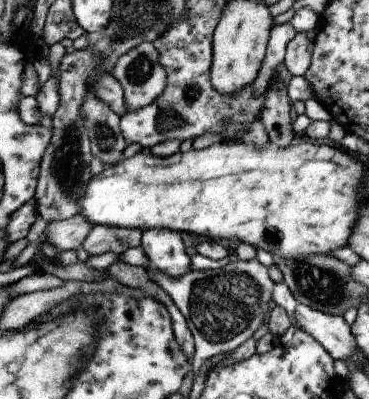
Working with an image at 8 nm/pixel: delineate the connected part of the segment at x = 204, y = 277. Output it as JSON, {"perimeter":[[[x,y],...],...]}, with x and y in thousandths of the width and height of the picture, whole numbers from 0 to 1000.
{"perimeter":[[[382,617],[355,619],[350,629],[325,637],[317,657],[360,669],[388,667],[382,672],[409,682],[420,707],[444,724],[444,739],[469,752],[501,794],[528,867],[520,900],[523,957],[561,900],[615,880],[631,882],[640,870],[664,860],[707,820],[737,774],[729,759],[745,709],[724,684],[726,674],[696,649],[631,654],[575,677],[507,677],[485,694],[431,684],[417,669],[407,674]]]}

